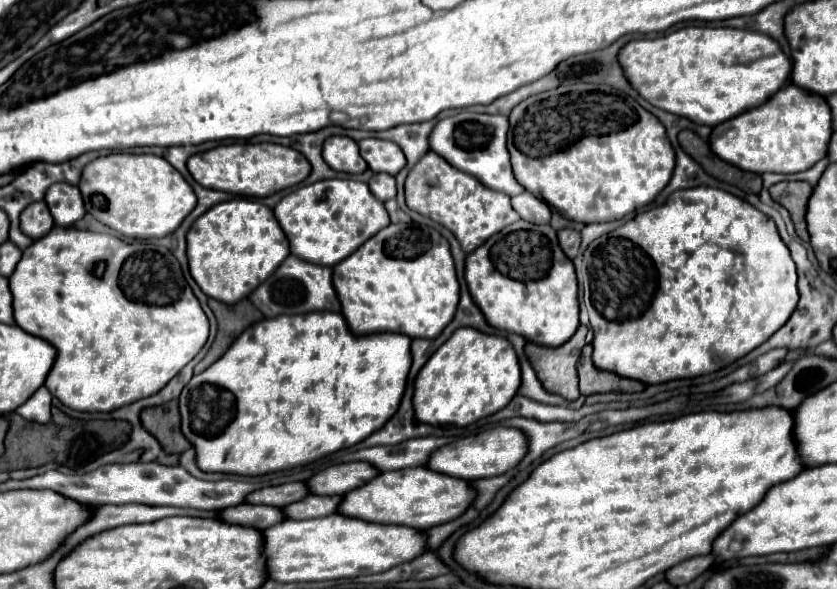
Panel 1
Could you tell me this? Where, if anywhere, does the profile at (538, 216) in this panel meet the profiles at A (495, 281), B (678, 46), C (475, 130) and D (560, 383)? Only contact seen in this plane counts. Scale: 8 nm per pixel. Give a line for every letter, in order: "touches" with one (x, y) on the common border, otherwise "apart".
A: touches (534, 223)
B: apart
C: touches (517, 195)
D: apart

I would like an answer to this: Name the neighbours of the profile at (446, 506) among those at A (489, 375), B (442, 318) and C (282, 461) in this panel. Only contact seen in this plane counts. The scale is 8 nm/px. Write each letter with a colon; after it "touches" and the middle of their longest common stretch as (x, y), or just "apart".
A: apart
B: apart
C: apart

